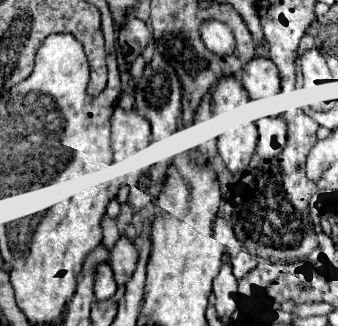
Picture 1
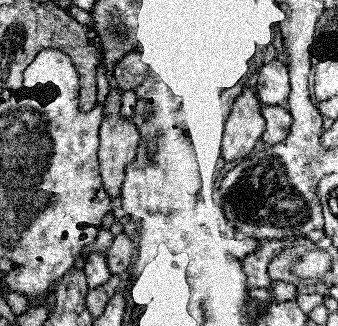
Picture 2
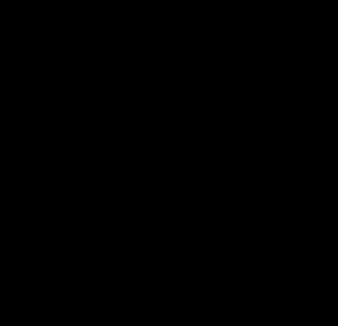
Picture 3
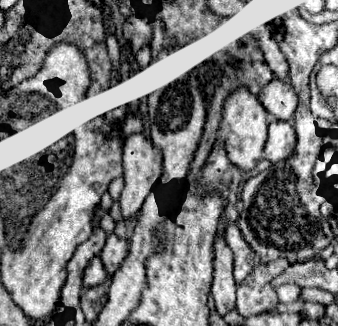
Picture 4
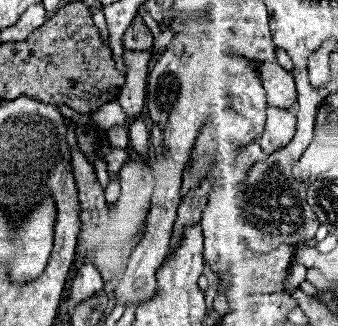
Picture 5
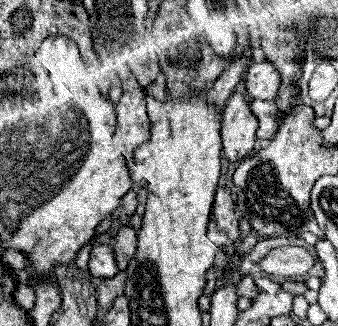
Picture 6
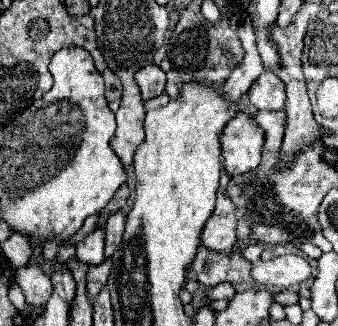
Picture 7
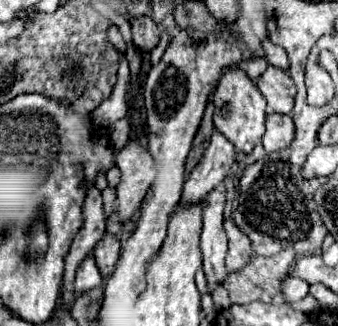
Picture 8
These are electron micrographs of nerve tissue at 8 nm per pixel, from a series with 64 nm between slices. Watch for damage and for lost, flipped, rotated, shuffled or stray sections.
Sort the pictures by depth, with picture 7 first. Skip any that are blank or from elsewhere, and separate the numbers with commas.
7, 6, 2, 1, 4, 8, 5

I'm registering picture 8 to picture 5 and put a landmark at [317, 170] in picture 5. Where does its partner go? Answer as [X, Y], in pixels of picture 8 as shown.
[321, 173]

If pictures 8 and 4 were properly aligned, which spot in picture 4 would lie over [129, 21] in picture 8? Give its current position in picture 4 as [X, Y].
[115, 11]

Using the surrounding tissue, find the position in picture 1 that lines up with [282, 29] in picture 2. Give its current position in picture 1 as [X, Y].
[267, 27]

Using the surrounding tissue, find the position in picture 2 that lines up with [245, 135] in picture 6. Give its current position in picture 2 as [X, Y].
[248, 140]

